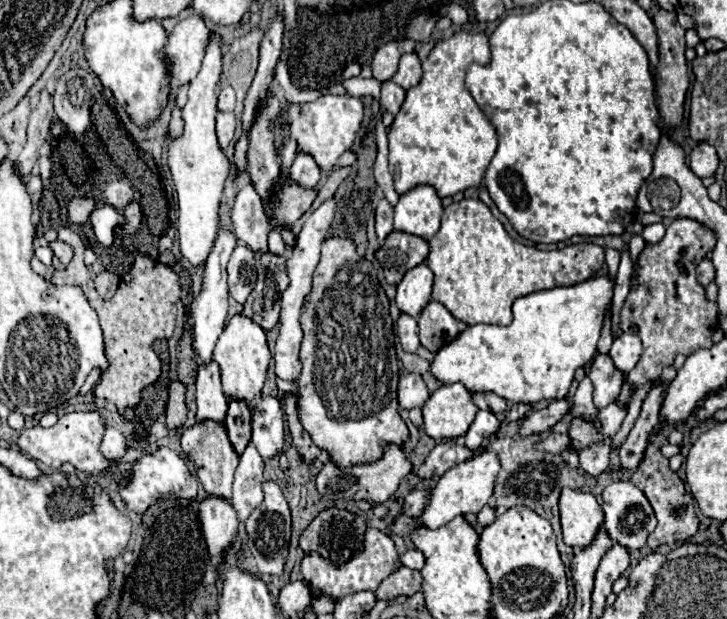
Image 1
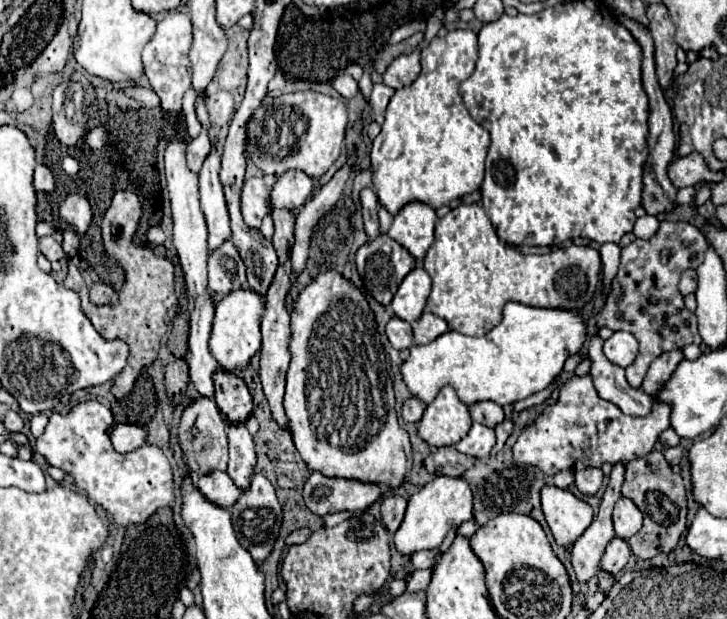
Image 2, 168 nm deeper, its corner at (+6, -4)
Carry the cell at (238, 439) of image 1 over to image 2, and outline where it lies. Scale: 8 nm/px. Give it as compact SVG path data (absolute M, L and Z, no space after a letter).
M215 373L215 403L223 413L225 421L231 425L245 423L251 417L253 403L251 393L241 377L231 377L229 373Z

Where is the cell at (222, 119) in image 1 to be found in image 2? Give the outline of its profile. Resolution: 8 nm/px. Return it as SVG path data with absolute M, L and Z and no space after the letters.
M203 129L201 135L197 139L191 141L189 149L187 149L187 165L193 173L199 173L203 167L203 161L207 159L207 155L211 153L215 141L209 137L209 131Z

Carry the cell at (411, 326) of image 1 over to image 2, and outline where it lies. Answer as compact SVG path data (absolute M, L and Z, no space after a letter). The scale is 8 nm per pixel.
M393 317L387 327L385 333L391 341L391 345L395 349L409 349L413 345L413 333L411 333L411 325L399 317Z

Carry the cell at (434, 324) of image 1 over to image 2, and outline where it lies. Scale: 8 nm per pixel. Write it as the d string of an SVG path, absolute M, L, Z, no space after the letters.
M423 311L421 317L411 323L411 327L413 327L413 335L415 335L415 341L413 341L415 345L427 345L433 339L437 339L439 335L449 331L447 321L433 315L431 311Z

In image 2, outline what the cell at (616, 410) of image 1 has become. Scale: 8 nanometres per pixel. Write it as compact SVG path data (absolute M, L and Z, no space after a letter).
M661 221L659 231L651 239L635 239L631 245L621 249L619 273L613 279L611 293L597 315L597 325L609 327L611 331L629 331L641 343L637 359L627 367L627 381L633 389L641 387L649 365L659 355L683 349L691 343L701 345L697 317L685 307L677 285L679 275L685 269L697 269L701 265L707 249L709 243L705 235L695 225L681 221Z

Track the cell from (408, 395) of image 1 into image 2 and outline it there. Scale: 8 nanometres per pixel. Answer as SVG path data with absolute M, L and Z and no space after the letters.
M409 397L403 401L403 407L401 407L401 415L407 423L417 423L421 419L425 411L425 405L417 399L417 397Z

